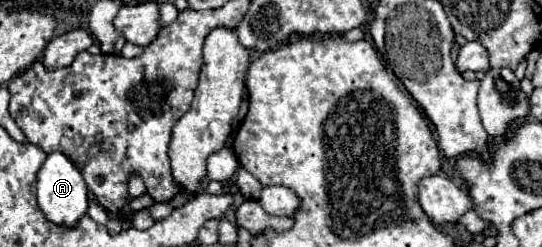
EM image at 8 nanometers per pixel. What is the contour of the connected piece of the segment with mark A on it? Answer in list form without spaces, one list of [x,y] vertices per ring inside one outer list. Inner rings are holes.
[[[50,153],[46,157],[42,169],[38,171],[36,197],[44,217],[58,227],[76,227],[88,211],[88,189],[86,189],[84,177],[78,171],[78,167],[74,167],[74,163],[62,153]]]

